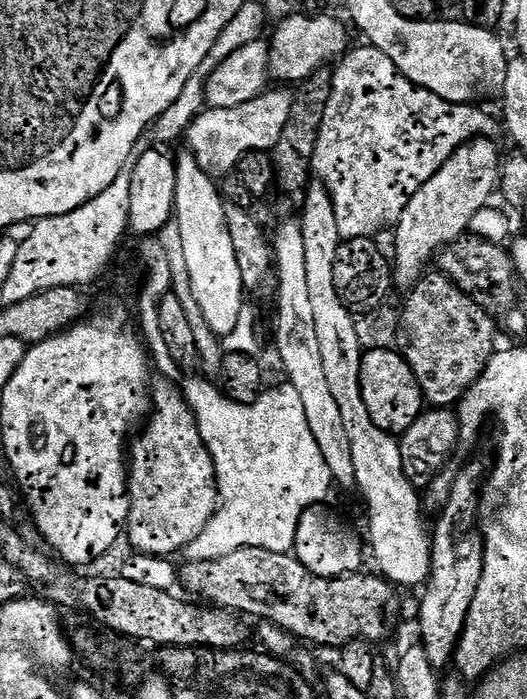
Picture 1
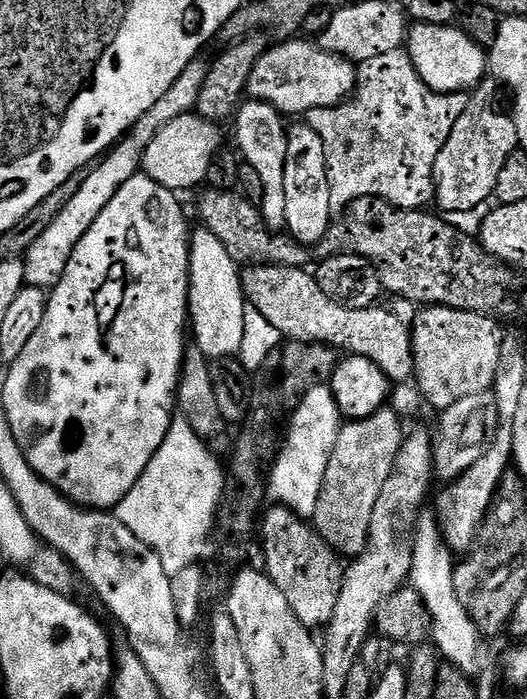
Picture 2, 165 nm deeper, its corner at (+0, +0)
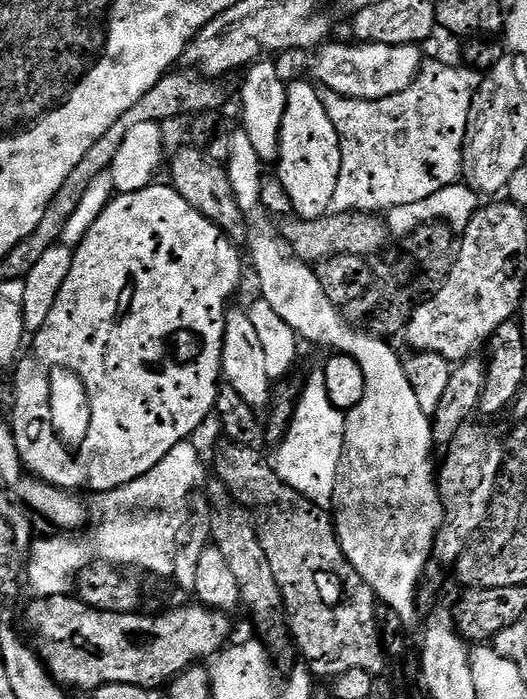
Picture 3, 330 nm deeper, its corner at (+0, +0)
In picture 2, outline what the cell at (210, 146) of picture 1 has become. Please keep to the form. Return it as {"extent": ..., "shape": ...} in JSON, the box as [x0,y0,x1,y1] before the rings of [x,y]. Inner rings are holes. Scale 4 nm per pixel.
{"extent":[141,112,222,192],"shape":[[[191,112],[172,119],[151,140],[144,151],[141,164],[143,173],[154,178],[156,184],[166,186],[168,191],[182,192],[202,183],[211,175],[212,165],[219,155],[222,129],[217,123]]]}

